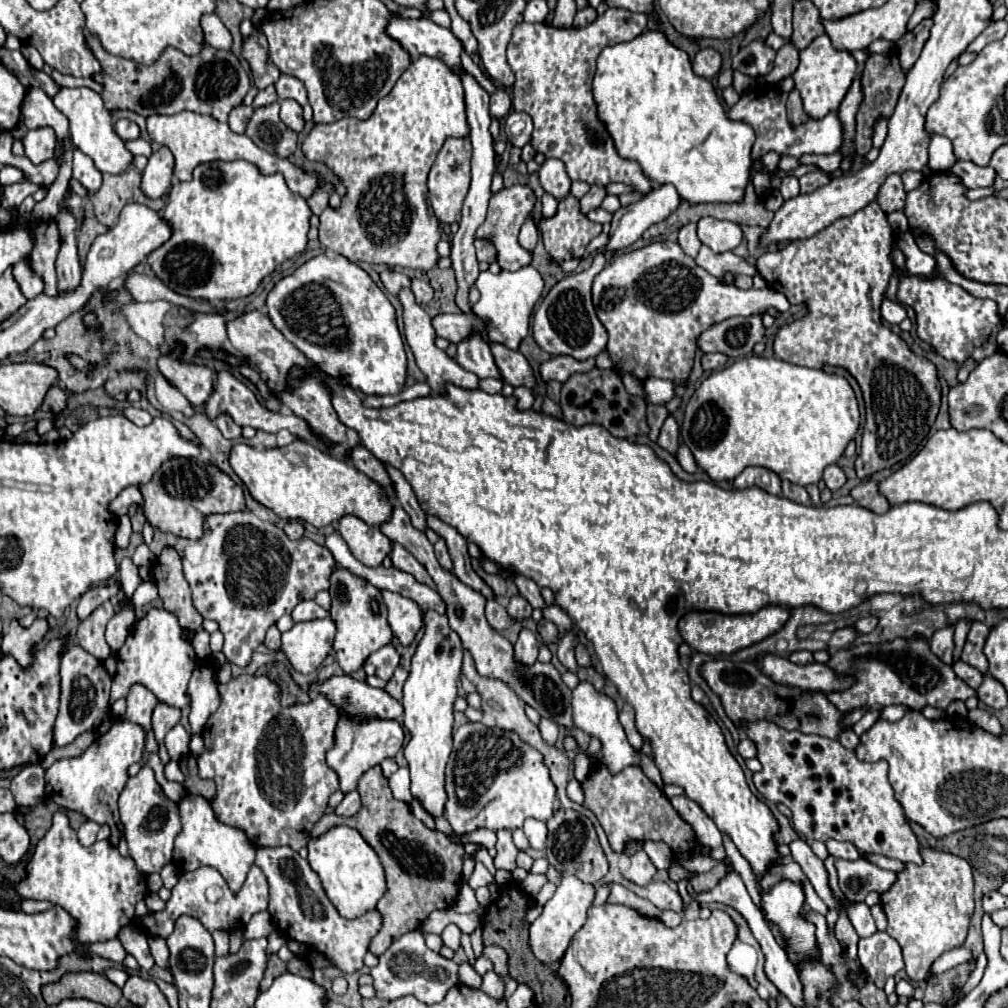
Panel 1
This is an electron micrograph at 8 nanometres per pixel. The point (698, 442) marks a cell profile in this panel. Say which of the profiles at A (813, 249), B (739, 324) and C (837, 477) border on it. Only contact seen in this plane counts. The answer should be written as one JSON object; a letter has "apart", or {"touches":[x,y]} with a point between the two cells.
{"A":{"touches":[795,364]},"B":{"touches":[741,357]},"C":{"touches":[826,467]}}

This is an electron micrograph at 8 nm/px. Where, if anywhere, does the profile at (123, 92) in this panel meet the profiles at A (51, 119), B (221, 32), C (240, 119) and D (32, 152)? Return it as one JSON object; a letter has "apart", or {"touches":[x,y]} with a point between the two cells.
{"A":"apart","B":{"touches":[216,48]},"C":{"touches":[231,110]},"D":"apart"}

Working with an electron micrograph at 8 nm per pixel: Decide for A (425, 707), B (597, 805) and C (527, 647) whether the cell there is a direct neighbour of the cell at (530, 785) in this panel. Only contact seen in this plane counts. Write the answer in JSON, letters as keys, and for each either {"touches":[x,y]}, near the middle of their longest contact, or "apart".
{"A":{"touches":[444,773]},"B":"apart","C":"apart"}

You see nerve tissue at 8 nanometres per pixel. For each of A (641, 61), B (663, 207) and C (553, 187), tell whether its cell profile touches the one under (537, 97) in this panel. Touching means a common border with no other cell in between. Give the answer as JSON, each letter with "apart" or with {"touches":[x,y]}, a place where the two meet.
{"A":{"touches":[602,119]},"B":{"touches":[650,191]},"C":{"touches":[563,165]}}

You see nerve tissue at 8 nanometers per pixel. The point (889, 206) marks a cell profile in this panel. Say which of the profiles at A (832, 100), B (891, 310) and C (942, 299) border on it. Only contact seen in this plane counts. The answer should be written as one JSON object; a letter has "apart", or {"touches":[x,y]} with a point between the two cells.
{"A":"apart","B":"apart","C":"apart"}

